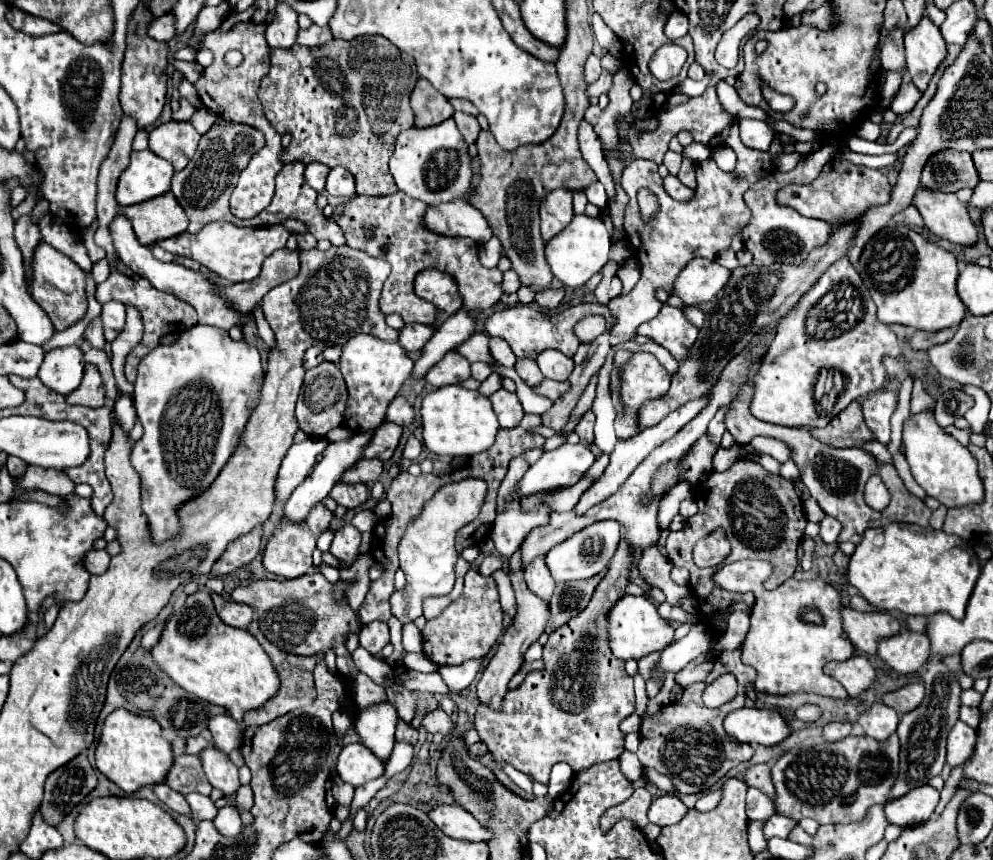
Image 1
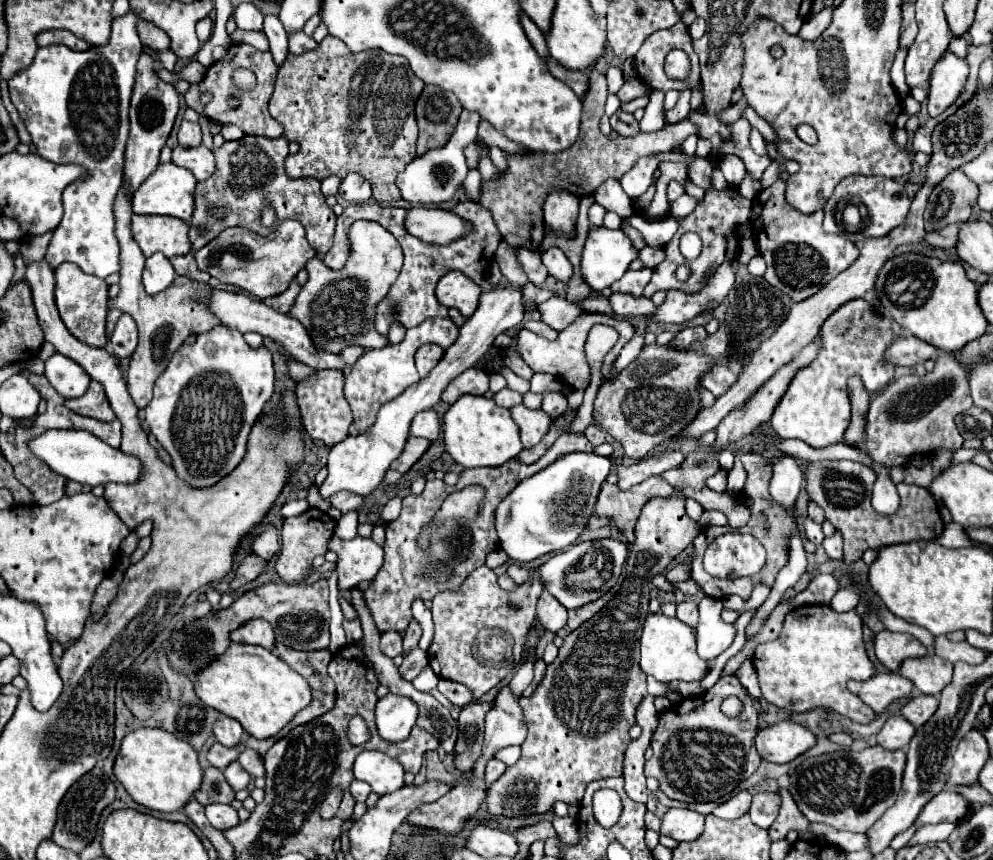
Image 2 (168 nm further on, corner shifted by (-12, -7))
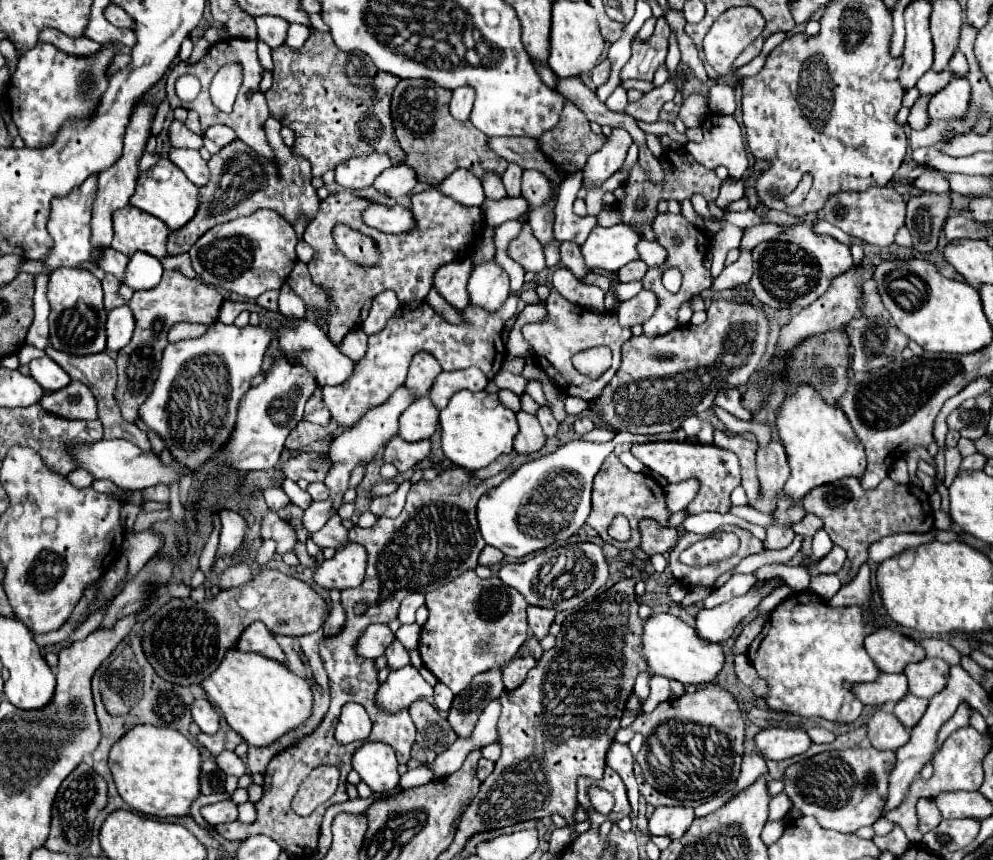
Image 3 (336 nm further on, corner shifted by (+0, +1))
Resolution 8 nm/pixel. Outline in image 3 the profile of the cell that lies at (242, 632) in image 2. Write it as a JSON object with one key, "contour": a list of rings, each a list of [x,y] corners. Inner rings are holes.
{"contour":[[[252,623],[240,637],[240,643],[238,643],[238,649],[244,651],[244,653],[258,653],[262,657],[268,657],[268,659],[274,659],[274,661],[280,661],[280,663],[286,663],[286,655],[284,651],[280,649],[280,645],[276,643],[274,635],[262,625],[262,623]]]}

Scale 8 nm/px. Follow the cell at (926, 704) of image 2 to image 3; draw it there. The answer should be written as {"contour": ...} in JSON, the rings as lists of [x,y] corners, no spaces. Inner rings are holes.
{"contour":[[[908,693],[908,697],[904,697],[904,701],[898,701],[896,707],[894,707],[894,715],[898,717],[898,721],[906,727],[906,729],[912,729],[924,715],[928,707],[928,701],[924,699],[918,699],[918,697],[912,697]]]}

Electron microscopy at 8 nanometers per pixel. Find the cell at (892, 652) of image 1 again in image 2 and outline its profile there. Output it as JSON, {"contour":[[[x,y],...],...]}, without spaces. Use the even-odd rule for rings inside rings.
{"contour":[[[924,655],[924,657],[906,659],[904,665],[900,665],[898,673],[910,679],[920,693],[940,695],[940,691],[952,679],[952,669],[954,665],[942,657]]]}

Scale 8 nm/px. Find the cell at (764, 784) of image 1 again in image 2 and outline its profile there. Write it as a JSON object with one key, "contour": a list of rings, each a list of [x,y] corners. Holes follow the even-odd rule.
{"contour":[[[778,789],[782,805],[780,805],[780,813],[774,821],[774,825],[768,829],[768,837],[770,841],[780,841],[786,837],[788,831],[798,831],[800,837],[808,837],[808,829],[810,829],[810,821],[798,811],[796,803],[792,801],[792,795],[786,789]]]}

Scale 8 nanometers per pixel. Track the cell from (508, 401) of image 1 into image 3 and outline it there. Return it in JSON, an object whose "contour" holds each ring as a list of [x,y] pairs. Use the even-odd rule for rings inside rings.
{"contour":[[[524,411],[516,413],[518,425],[520,425],[520,433],[514,441],[514,449],[518,455],[530,455],[540,451],[546,445],[546,435],[540,429],[540,423],[536,419],[536,415],[528,415]]]}

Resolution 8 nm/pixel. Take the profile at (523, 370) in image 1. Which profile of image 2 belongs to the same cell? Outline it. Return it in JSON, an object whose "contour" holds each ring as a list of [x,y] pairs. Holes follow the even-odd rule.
{"contour":[[[544,391],[542,395],[542,409],[550,415],[550,417],[560,417],[568,407],[568,399],[566,395],[558,393],[558,391]]]}

